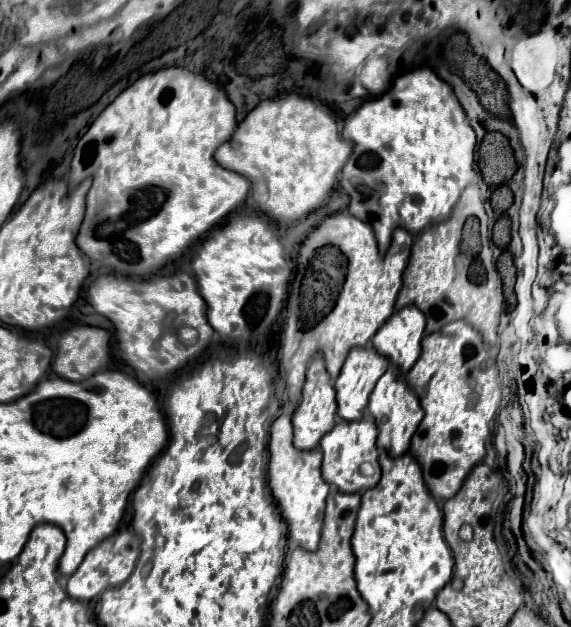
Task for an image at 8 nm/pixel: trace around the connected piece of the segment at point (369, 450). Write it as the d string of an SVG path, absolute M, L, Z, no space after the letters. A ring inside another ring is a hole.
M364 416L362 420L352 420L352 422L348 420L336 422L336 426L330 432L326 432L320 440L320 450L324 454L322 478L328 484L334 484L340 492L348 494L376 486L380 480L376 438L378 438L378 428L372 416Z

